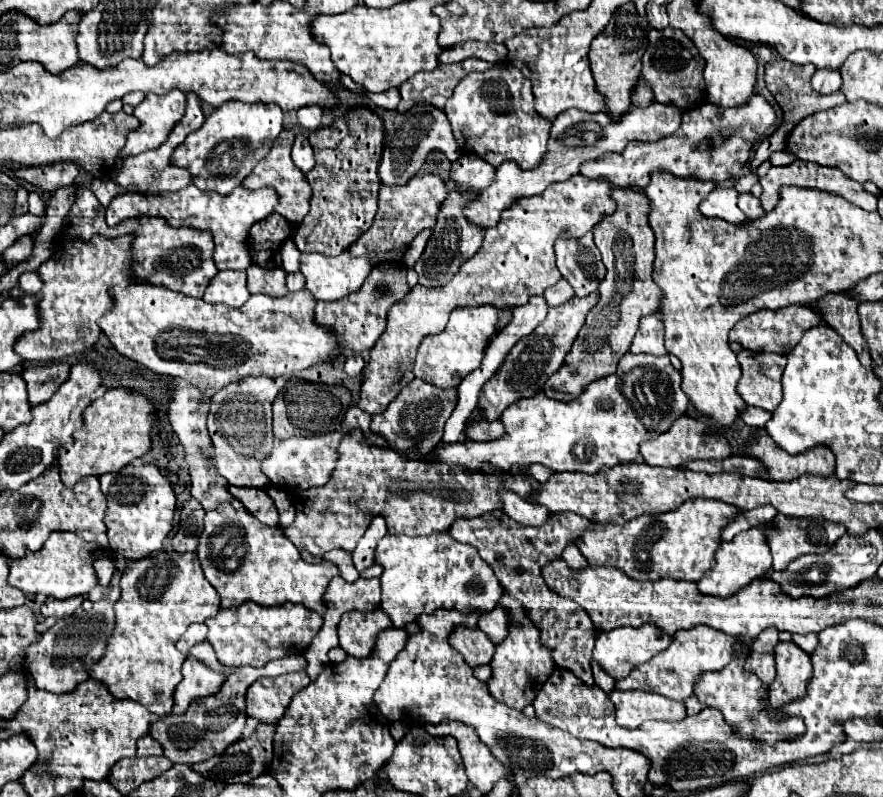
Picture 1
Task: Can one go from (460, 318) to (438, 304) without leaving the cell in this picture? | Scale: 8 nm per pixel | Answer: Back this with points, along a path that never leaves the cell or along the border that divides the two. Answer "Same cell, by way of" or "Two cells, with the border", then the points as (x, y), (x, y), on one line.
Two cells, with the border (416, 355), (419, 345), (427, 335), (437, 334), (445, 329), (449, 322), (451, 311), (454, 311), (457, 307), (492, 305), (500, 310)

